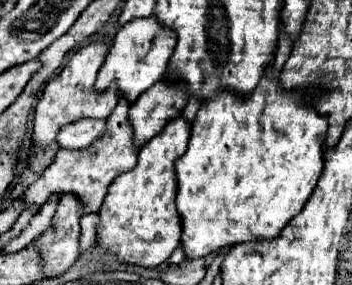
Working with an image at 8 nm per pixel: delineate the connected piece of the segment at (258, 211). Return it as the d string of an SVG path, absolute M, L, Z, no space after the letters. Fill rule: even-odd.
M269 63L257 83L257 87L249 93L249 95L237 95L233 91L217 91L217 95L213 95L213 99L205 99L205 103L201 105L201 109L195 115L193 121L193 129L191 129L191 139L187 145L187 151L175 161L175 171L177 171L177 209L179 215L183 219L183 249L187 257L205 257L225 245L237 245L243 241L255 241L255 239L265 239L265 237L277 237L277 233L281 233L281 229L285 227L285 223L289 223L305 205L305 201L309 199L311 191L315 189L321 173L323 173L323 149L325 149L325 133L327 133L327 119L325 115L321 115L317 109L313 109L313 105L309 103L311 99L321 99L323 95L327 95L329 91L321 85L311 85L311 87L297 87L297 89L285 89L279 81L279 77L273 77L273 63Z

